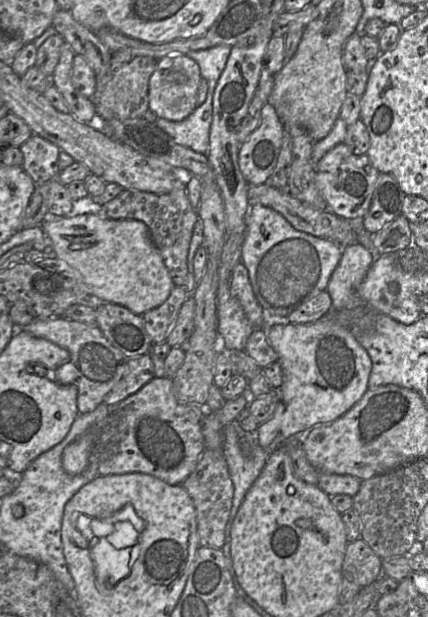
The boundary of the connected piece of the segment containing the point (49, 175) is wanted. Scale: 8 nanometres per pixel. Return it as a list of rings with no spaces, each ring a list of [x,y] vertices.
[[[33,134],[19,148],[23,155],[21,167],[36,186],[57,179],[60,149],[56,145]]]

